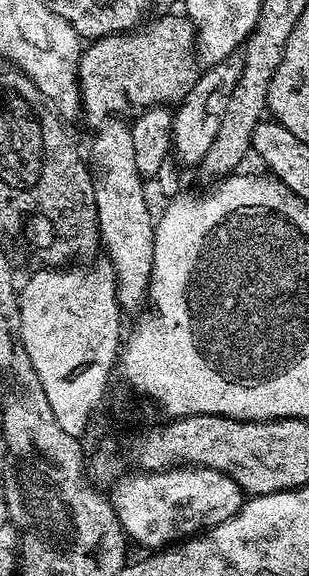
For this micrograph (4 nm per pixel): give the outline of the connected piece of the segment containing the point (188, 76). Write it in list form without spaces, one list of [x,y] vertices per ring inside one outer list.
[[[161,16],[154,24],[146,23],[132,34],[94,39],[90,43],[93,45],[82,51],[77,81],[81,87],[83,120],[100,126],[121,114],[128,100],[137,110],[173,106],[184,100],[197,81],[199,61],[195,55],[193,22],[181,16]]]

